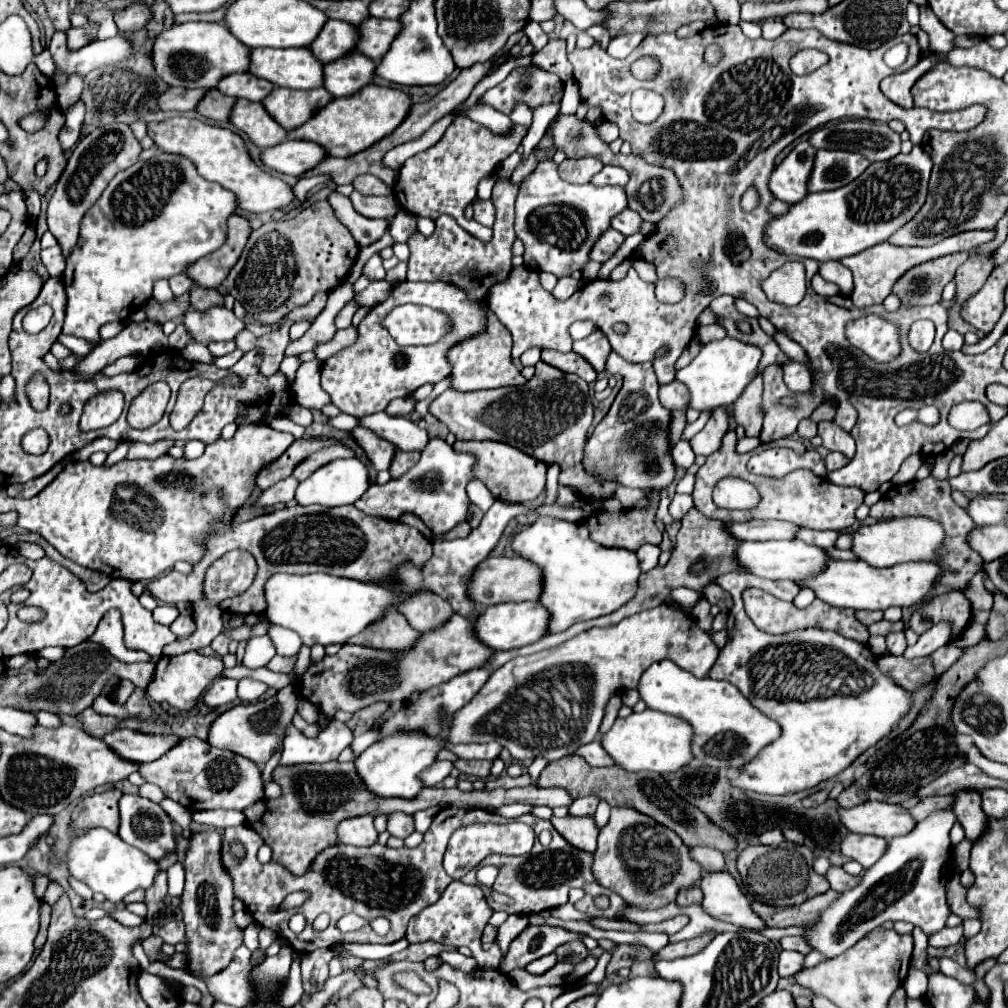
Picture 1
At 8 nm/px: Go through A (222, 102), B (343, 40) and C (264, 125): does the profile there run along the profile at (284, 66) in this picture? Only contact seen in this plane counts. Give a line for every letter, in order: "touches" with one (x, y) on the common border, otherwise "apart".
A: apart
B: touches (314, 56)
C: apart

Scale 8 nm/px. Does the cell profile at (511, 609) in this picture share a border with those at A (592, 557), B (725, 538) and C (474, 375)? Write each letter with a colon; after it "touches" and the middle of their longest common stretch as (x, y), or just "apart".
A: touches (549, 614)
B: touches (521, 646)
C: apart

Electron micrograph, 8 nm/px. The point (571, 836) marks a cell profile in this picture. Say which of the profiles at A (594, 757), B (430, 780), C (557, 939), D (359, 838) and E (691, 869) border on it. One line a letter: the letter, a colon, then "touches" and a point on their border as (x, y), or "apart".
A: apart
B: apart
C: apart
D: apart
E: touches (596, 842)

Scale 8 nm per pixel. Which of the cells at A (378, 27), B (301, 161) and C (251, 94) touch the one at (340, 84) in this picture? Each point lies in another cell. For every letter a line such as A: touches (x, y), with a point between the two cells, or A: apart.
A: touches (366, 56)
B: apart
C: apart

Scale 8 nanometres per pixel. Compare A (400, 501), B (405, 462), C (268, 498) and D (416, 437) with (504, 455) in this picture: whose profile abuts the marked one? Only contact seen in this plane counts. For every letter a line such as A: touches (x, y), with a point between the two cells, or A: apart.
A: touches (472, 455)
B: apart
C: apart
D: apart

